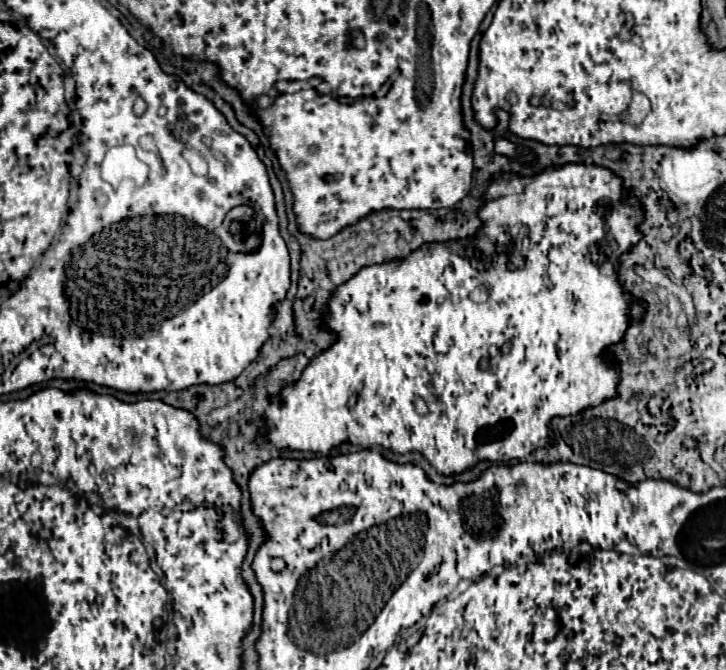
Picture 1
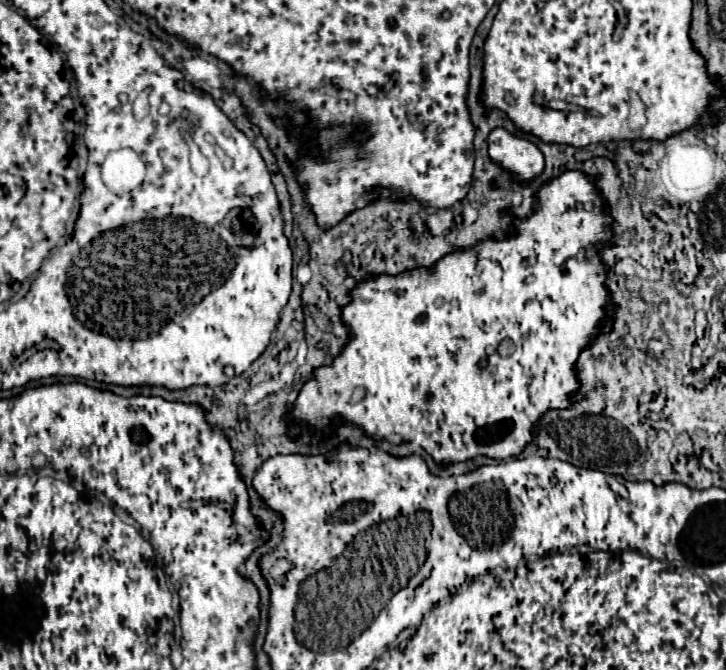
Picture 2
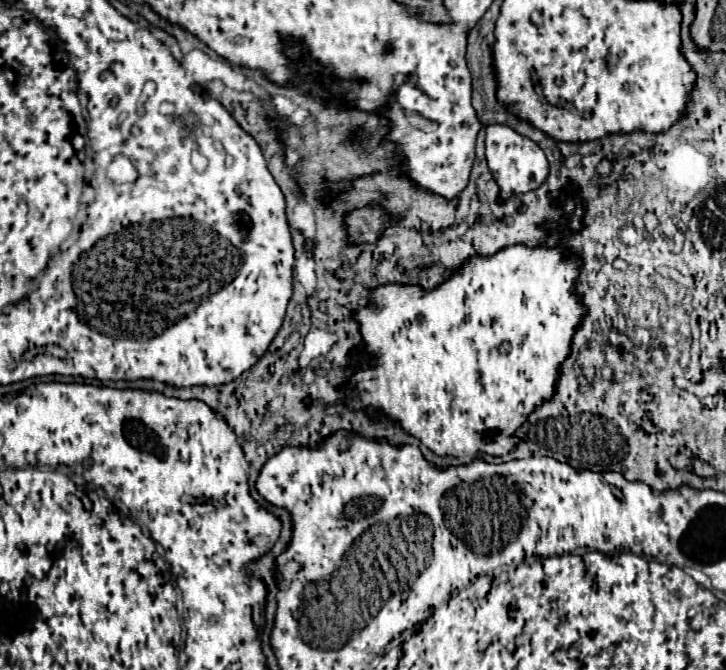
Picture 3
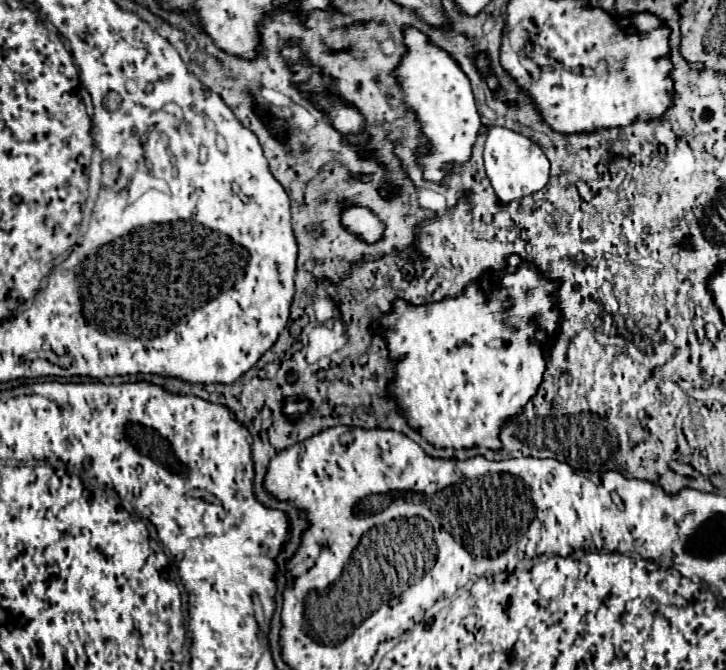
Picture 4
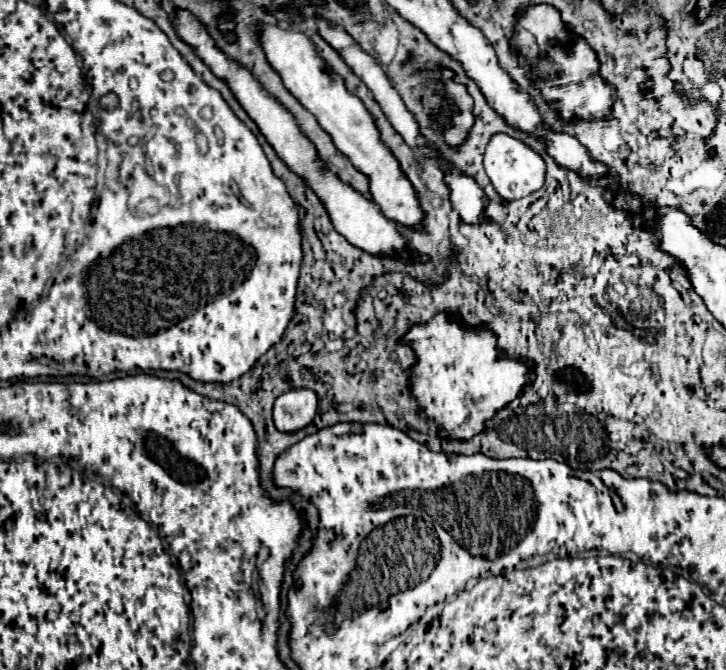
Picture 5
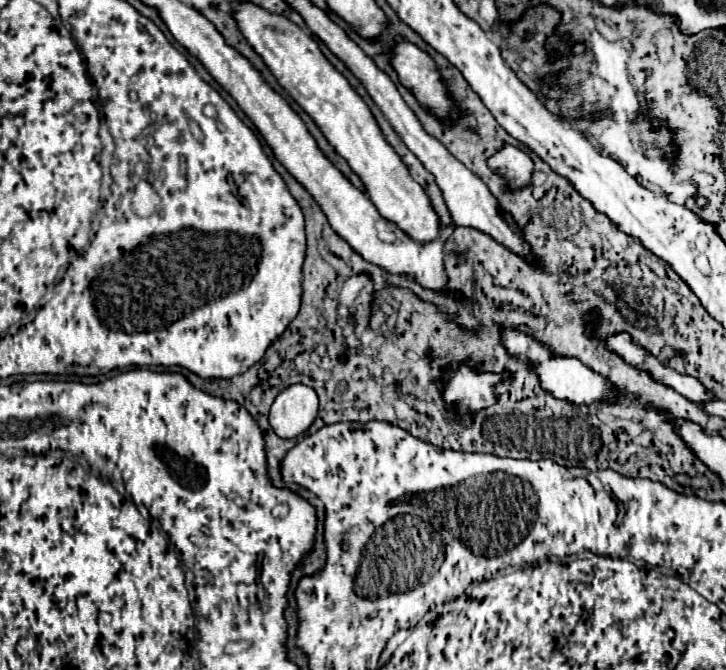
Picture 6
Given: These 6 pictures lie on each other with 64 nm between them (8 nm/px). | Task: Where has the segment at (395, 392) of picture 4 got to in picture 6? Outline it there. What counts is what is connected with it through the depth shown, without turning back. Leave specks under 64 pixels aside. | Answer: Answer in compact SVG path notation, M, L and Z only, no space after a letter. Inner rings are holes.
M460 364L458 368L448 368L442 384L442 400L446 408L454 410L456 422L464 428L472 424L474 414L496 404L496 386L504 378L510 378L508 370L502 372L480 372L474 366Z

